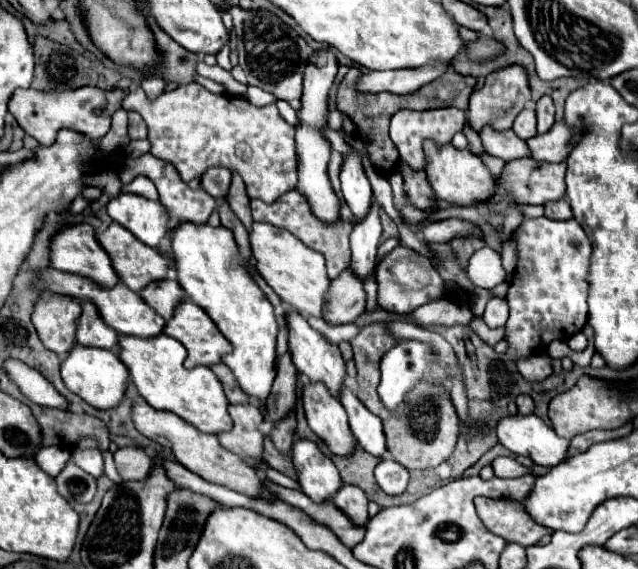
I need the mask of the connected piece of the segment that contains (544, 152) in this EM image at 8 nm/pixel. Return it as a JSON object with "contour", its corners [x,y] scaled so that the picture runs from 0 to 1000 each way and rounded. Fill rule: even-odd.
{"contour":[[[884,213],[868,216],[862,230],[843,234],[824,248],[831,262],[831,279],[837,283],[884,283],[890,272],[890,251],[900,244],[903,230],[897,223],[887,223]]]}

